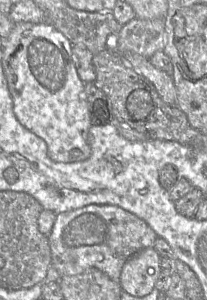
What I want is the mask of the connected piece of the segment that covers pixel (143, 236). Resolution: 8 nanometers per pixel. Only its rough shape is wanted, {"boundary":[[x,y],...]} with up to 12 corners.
{"boundary":[[116,205],[56,214],[51,267],[120,282],[158,235]]}

